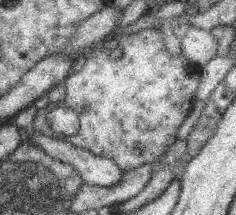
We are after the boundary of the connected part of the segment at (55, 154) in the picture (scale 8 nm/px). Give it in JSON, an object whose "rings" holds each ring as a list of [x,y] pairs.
{"rings":[[[34,126],[22,131],[25,139],[41,147],[49,156],[69,164],[81,174],[83,183],[92,186],[111,187],[121,181],[124,170],[110,158],[105,158],[59,137],[41,134]]]}

